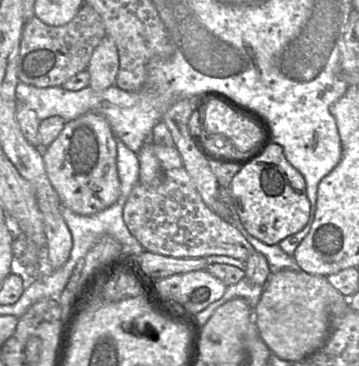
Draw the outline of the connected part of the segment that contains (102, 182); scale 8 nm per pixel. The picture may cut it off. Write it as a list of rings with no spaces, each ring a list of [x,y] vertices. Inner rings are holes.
[[[95,113],[66,122],[58,137],[42,154],[48,179],[61,205],[74,213],[88,216],[112,206],[120,194],[117,148],[107,120]]]

